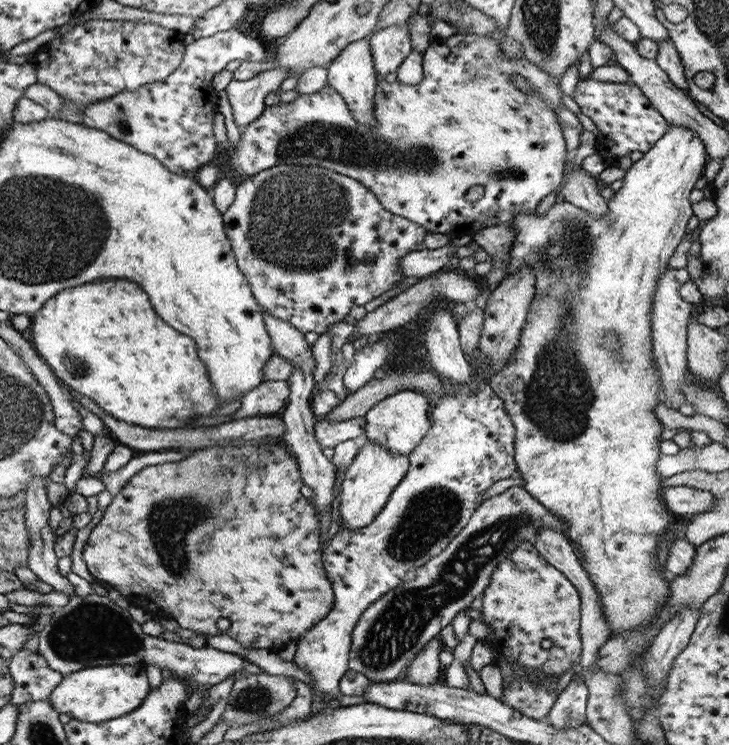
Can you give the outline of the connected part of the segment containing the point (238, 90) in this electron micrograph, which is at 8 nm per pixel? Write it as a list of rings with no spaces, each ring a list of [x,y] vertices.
[[[273,68],[258,73],[249,80],[231,80],[224,88],[229,99],[233,122],[237,127],[246,126],[261,115],[264,98],[269,92],[277,92],[279,84],[287,78],[283,68]]]

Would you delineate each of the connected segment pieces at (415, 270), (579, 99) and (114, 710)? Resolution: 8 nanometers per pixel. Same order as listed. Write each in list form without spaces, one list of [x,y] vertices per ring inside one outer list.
[[[445,243],[443,246],[435,249],[417,248],[415,251],[409,251],[405,256],[399,259],[399,270],[402,272],[402,278],[407,280],[409,277],[427,276],[440,268],[444,268],[451,256],[456,256],[457,244]]]
[[[593,79],[580,80],[574,89],[574,93],[571,96],[572,100],[577,104],[579,112],[593,121],[595,124],[598,134],[598,140],[605,139],[605,152],[607,157],[603,157],[605,160],[606,167],[614,166],[614,161],[621,156],[627,156],[629,152],[637,150],[637,152],[647,152],[654,144],[659,140],[659,137],[666,131],[668,127],[667,122],[655,111],[655,108],[651,106],[649,100],[645,98],[644,94],[638,89],[632,82],[627,84],[607,83],[599,82]]]
[[[112,665],[86,668],[64,675],[48,695],[48,703],[61,714],[83,722],[103,722],[135,710],[149,692],[144,666]]]

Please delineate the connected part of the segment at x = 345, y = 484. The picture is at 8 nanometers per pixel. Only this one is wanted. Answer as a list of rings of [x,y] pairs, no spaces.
[[[360,440],[359,450],[355,453],[351,464],[343,472],[339,499],[340,530],[364,528],[373,522],[375,516],[383,508],[391,491],[401,482],[408,469],[408,455],[394,455],[388,448],[367,440]]]

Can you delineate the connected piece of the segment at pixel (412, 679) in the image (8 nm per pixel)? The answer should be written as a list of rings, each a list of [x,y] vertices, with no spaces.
[[[437,636],[433,637],[423,649],[419,650],[409,667],[404,670],[403,681],[421,686],[435,684],[439,678],[438,654],[442,649],[443,644],[440,639]]]

